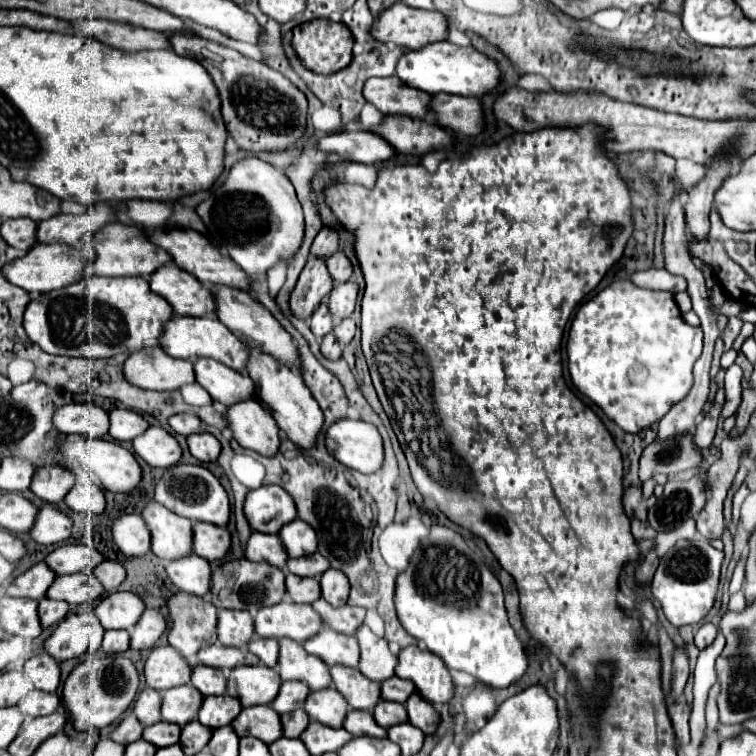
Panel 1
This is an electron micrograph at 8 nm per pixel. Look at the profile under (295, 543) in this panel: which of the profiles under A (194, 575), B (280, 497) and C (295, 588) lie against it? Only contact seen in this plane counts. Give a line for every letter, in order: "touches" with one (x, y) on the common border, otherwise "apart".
A: apart
B: touches (286, 523)
C: apart

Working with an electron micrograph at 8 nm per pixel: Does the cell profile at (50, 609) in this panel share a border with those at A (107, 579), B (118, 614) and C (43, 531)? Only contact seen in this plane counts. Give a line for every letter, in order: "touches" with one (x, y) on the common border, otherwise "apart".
A: apart
B: apart
C: apart

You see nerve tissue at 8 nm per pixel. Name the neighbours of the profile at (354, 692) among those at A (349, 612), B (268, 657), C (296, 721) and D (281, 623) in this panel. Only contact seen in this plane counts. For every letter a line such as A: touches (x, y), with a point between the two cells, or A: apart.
A: apart
B: apart
C: apart
D: apart

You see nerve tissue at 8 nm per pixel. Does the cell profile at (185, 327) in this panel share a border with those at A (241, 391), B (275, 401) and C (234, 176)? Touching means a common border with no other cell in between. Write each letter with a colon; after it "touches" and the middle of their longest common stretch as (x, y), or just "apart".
A: touches (219, 362)
B: touches (247, 358)
C: apart

